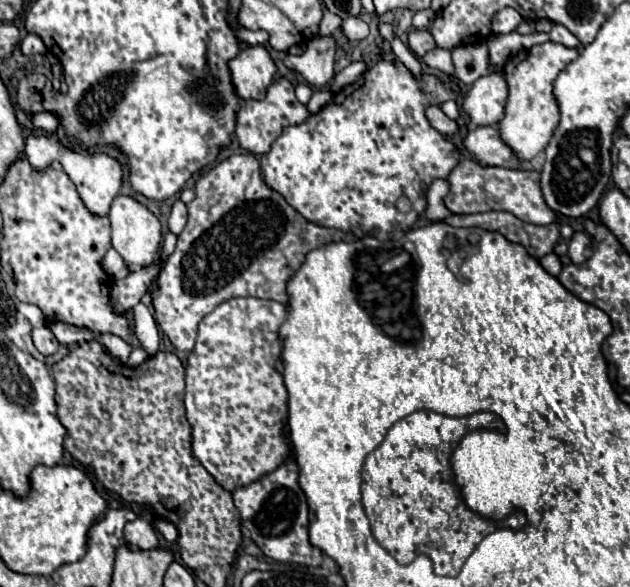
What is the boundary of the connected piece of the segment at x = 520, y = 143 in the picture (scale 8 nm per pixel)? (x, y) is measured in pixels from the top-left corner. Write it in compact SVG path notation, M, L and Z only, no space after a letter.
M544 42L540 46L532 46L530 50L518 52L506 62L502 72L508 82L510 96L498 128L502 140L514 150L520 160L532 160L538 152L544 150L544 146L552 138L556 122L560 122L560 110L552 94L552 82L564 70L564 66L568 66L568 62L576 60L576 54L576 48L568 48L558 42Z

